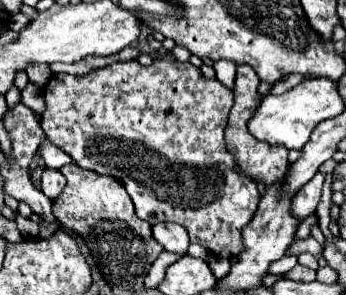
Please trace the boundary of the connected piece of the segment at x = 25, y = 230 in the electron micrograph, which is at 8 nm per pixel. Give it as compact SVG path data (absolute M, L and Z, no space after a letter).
M17 214L17 228L19 228L19 232L23 234L23 236L27 236L27 238L37 238L37 222L33 222L33 220L27 220L27 218L23 218L21 214Z

